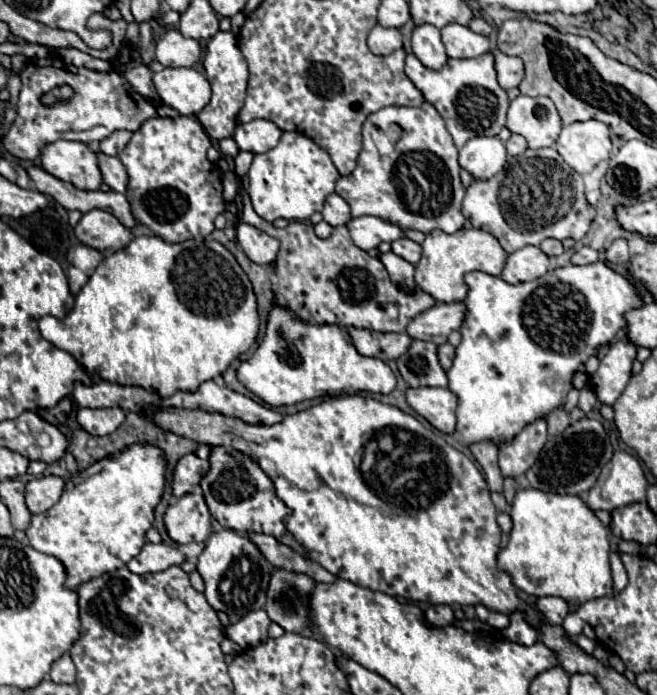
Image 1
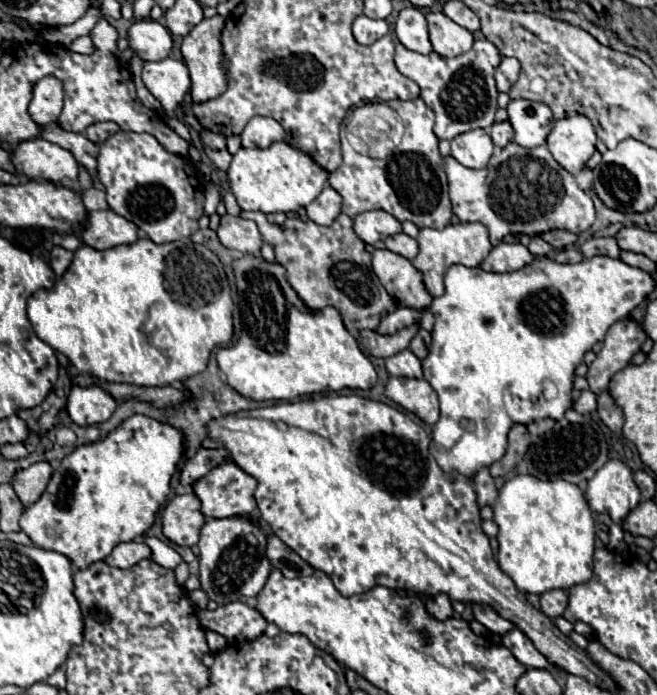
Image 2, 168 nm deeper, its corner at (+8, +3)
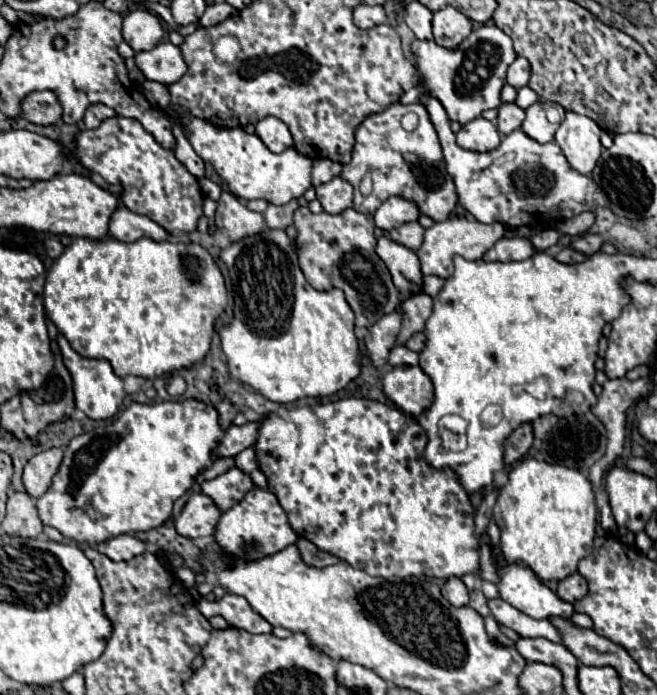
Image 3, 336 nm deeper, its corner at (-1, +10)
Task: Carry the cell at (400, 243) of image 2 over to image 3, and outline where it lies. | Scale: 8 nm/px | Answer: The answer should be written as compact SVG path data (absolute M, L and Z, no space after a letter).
M413 221L413 223L405 223L397 229L393 229L391 239L405 245L405 247L409 247L409 249L413 249L413 251L417 251L421 247L423 233L425 233L425 229L417 221Z

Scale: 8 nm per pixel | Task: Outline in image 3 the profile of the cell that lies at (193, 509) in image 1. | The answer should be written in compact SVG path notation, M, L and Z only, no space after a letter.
M193 493L185 503L181 515L175 519L175 529L187 539L209 537L213 535L219 517L221 511L211 497L207 497L205 493Z

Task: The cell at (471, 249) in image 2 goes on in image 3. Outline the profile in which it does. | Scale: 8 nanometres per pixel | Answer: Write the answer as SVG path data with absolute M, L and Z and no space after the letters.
M449 217L447 221L435 223L433 227L425 229L425 239L421 249L417 251L419 261L421 261L421 271L423 275L437 275L441 279L453 275L453 257L461 255L469 261L481 259L487 249L491 249L505 233L505 227L501 223L479 223L475 219L459 219L459 217Z

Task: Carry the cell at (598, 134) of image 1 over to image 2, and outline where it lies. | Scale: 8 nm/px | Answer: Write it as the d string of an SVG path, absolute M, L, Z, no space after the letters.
M586 116L558 120L548 136L548 150L570 174L578 174L596 152L596 132Z

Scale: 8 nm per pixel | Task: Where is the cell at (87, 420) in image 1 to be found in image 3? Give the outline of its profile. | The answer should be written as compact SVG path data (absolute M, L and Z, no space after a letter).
M59 335L57 343L59 343L61 353L63 353L63 363L71 371L71 377L73 377L73 391L75 391L75 403L77 403L77 407L89 419L95 419L95 421L111 419L119 411L119 405L123 403L123 397L125 397L123 379L113 373L109 361L81 357L77 351L71 349L71 345L67 343L67 339L63 335Z

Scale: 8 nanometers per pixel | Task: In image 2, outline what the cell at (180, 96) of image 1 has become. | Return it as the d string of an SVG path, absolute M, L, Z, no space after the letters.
M174 58L144 62L142 82L152 92L152 96L160 100L168 114L176 110L176 104L180 104L184 100L184 94L190 90L188 68L184 62Z

